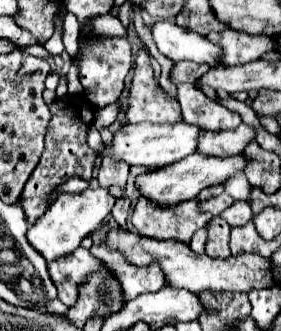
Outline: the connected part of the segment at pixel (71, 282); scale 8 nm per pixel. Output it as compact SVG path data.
M78 248L68 256L62 256L48 264L50 278L54 280L58 288L58 298L66 306L74 306L78 300L78 288L94 274L98 268L102 268L104 262L90 254L86 248Z

